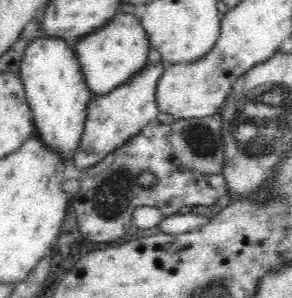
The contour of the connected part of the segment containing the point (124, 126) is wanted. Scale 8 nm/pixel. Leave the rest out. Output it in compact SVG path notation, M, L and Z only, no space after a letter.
M147 61L146 66L128 78L124 84L116 86L108 94L96 95L92 98L88 103L88 116L80 144L73 154L73 163L78 170L90 168L98 160L102 160L108 152L122 146L126 140L136 136L144 126L157 119L160 109L155 99L156 87L166 66L164 61L156 64Z

